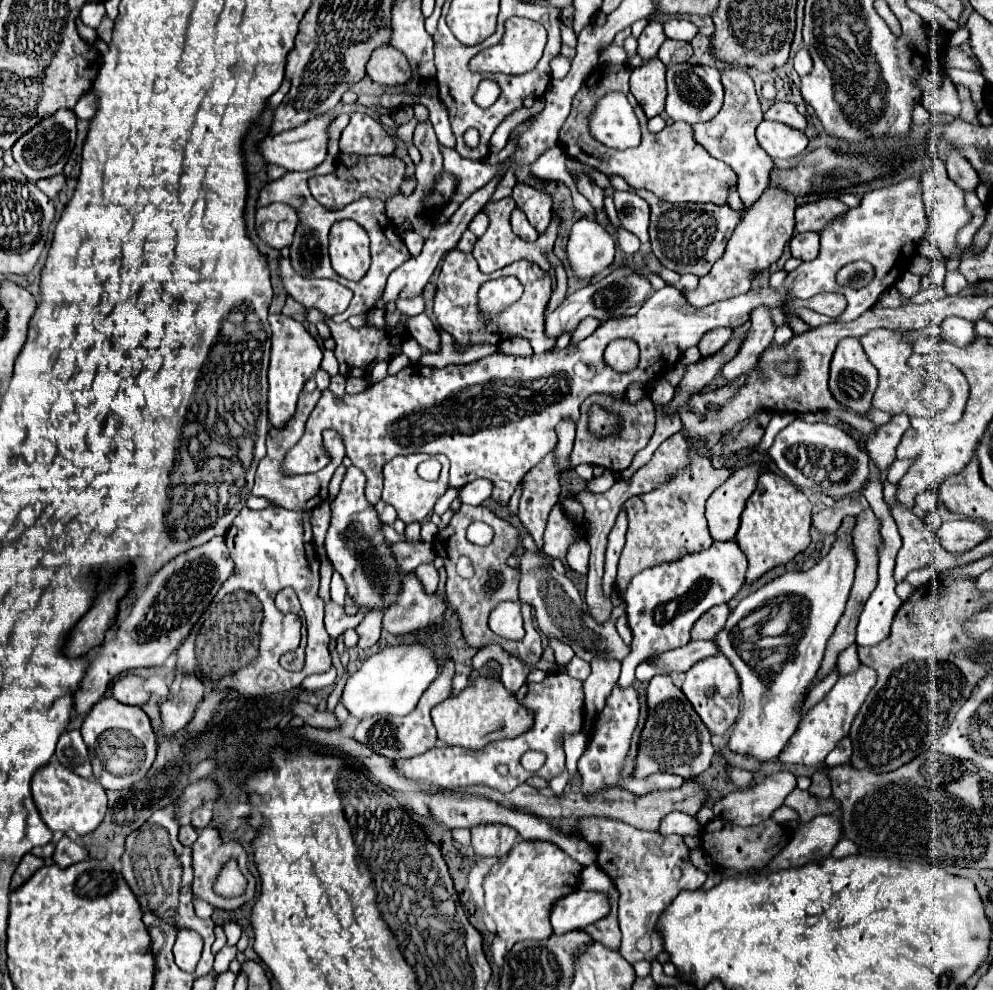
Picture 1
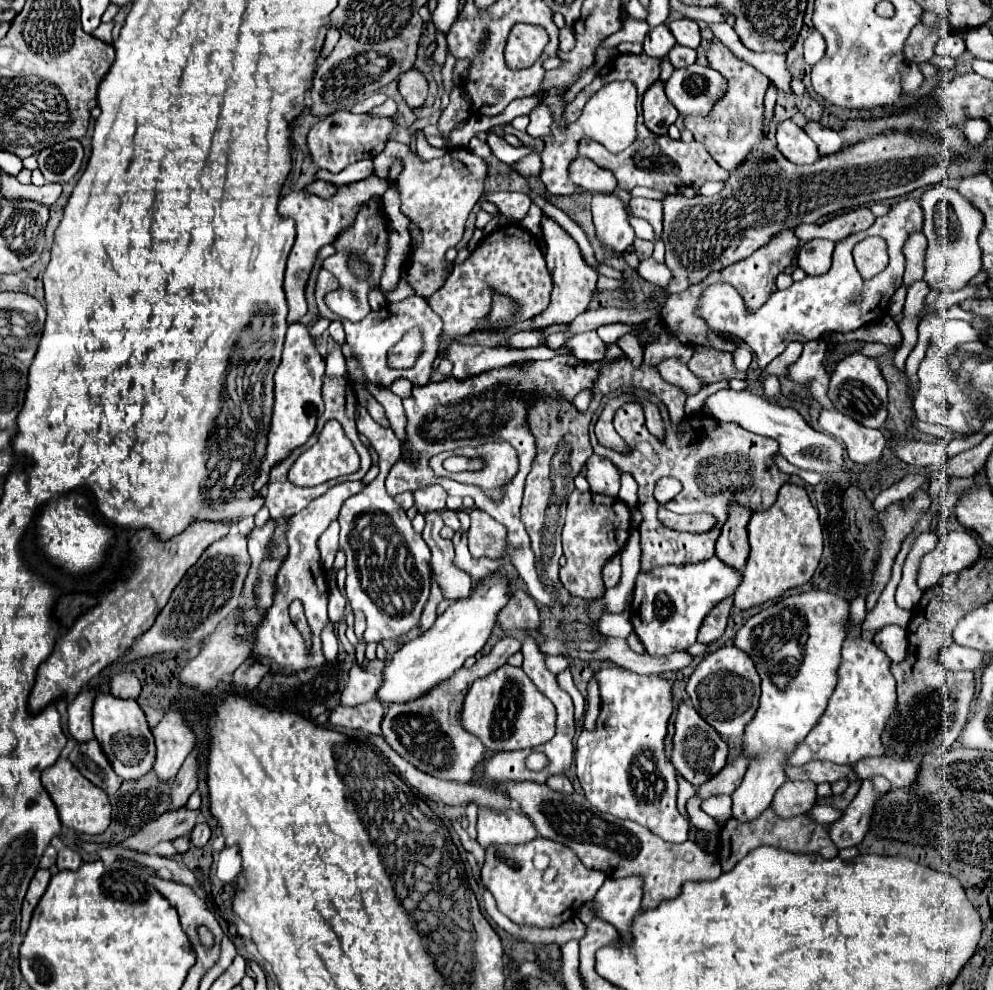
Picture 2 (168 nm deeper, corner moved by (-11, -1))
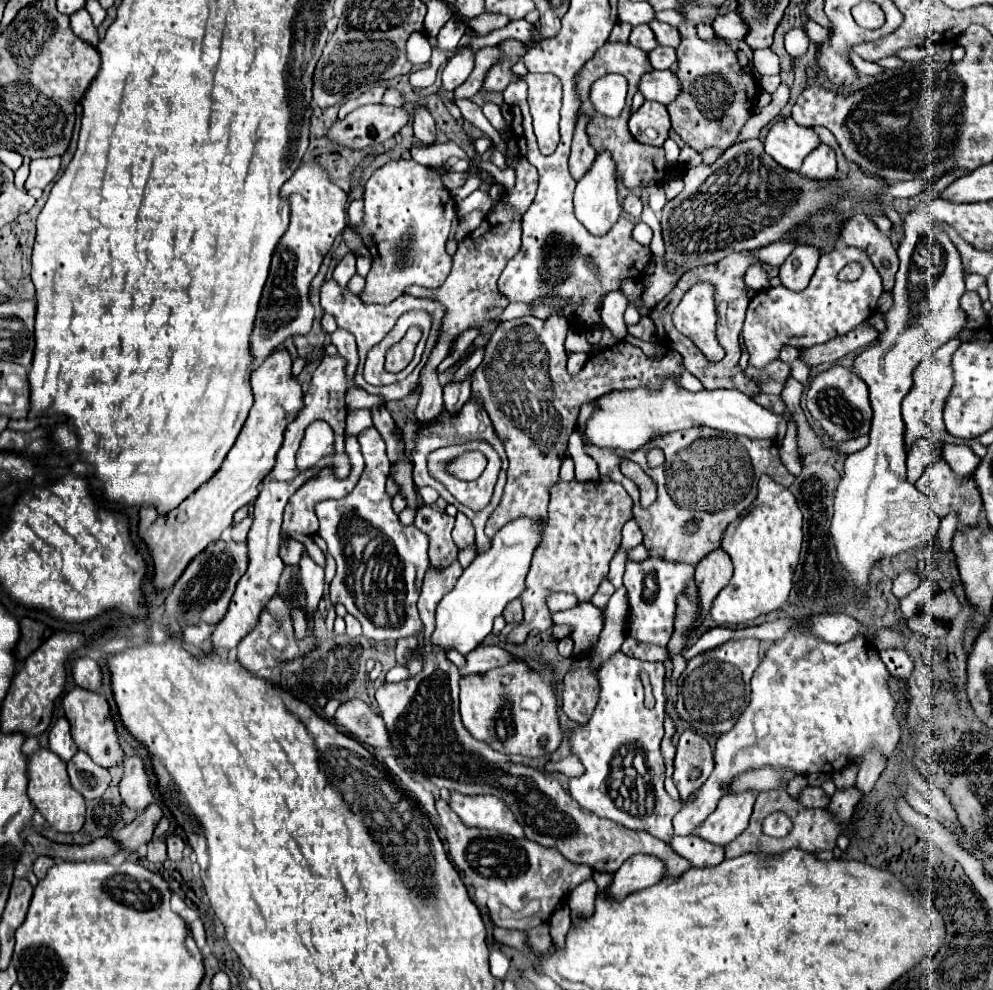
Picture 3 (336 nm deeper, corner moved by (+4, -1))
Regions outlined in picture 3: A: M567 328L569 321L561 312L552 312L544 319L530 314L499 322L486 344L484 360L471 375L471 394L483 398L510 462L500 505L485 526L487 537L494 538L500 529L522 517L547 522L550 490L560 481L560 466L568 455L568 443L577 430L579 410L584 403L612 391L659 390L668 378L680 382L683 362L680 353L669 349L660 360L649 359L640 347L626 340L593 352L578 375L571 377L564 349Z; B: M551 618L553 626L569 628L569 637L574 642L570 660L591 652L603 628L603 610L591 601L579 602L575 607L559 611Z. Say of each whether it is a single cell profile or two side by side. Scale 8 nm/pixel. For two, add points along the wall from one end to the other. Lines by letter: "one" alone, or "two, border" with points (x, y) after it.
A: one
B: one

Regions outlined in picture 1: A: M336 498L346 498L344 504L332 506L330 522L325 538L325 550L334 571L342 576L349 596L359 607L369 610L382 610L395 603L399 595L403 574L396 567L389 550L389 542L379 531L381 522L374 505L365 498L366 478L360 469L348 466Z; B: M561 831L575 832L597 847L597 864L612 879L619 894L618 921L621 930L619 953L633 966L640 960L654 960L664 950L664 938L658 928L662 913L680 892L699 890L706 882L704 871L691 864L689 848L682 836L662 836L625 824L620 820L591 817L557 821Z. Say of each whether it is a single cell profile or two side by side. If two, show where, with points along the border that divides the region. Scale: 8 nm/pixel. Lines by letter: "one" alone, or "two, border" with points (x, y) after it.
A: one
B: one

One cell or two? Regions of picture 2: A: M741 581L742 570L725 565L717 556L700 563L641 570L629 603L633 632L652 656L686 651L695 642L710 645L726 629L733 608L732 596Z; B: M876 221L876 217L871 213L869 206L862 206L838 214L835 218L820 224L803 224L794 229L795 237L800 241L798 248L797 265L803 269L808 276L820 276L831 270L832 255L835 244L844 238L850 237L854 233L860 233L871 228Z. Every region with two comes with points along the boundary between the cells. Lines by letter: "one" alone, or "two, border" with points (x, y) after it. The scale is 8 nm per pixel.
A: two, border (731, 597), (727, 596), (722, 599), (705, 616), (697, 629), (696, 641)
B: two, border (835, 243), (826, 238), (812, 238), (801, 245)

